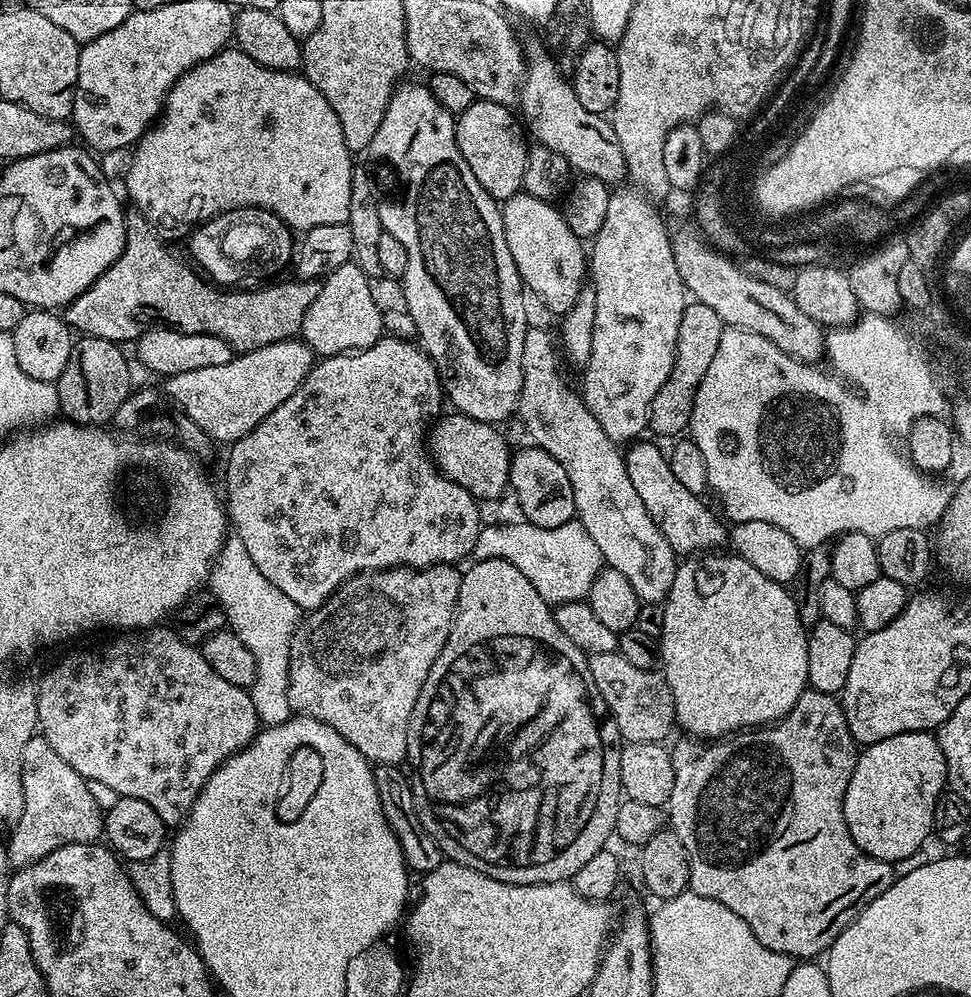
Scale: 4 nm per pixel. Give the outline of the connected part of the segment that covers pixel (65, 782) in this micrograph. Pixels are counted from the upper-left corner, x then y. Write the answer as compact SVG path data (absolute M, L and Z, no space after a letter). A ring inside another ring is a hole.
M37 734L33 736L30 742L26 742L26 750L22 750L22 798L24 799L24 813L20 819L20 823L15 825L14 832L16 837L13 838L12 844L7 845L8 850L8 863L13 869L19 870L24 867L25 864L35 864L37 860L40 860L46 854L50 854L54 850L58 850L62 846L67 844L95 844L105 835L104 831L104 812L100 804L96 801L96 796L93 785L89 781L85 780L82 774L78 774L78 770L74 770L74 766L70 766L70 762L65 762L63 758L58 758L58 754L54 754L54 750L47 742L45 742L43 735Z

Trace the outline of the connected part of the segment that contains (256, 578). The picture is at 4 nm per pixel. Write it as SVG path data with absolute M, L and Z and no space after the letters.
M235 534L225 539L220 555L216 557L210 573L211 595L224 611L227 627L254 654L256 681L250 695L254 702L256 719L261 725L271 726L291 720L294 713L288 701L288 667L292 635L302 623L302 610L278 586L273 586L258 571L258 566L246 554L246 546Z

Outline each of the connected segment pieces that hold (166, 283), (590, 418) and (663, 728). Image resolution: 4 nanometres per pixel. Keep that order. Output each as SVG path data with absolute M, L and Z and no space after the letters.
M129 211L125 215L124 226L128 229L128 233L124 239L122 254L66 309L67 323L73 329L81 328L79 330L81 333L107 340L135 342L140 339L140 335L145 330L153 326L163 326L175 328L176 331L186 334L213 336L222 343L229 344L237 353L254 352L264 346L300 336L300 327L306 318L306 310L314 306L314 298L318 298L320 293L321 281L319 279L291 278L292 280L284 280L281 284L272 284L269 288L260 288L257 292L221 290L209 283L203 275L195 276L160 241L161 233L152 227L152 223L141 212Z
M536 326L529 327L528 333L524 335L522 342L522 390L520 391L520 403L518 405L518 417L524 423L524 428L528 431L528 436L533 445L542 450L546 450L546 454L550 454L550 458L554 458L554 462L558 462L558 466L562 466L562 470L566 470L566 478L570 478L570 486L574 486L574 506L576 507L576 516L578 522L586 530L586 534L590 534L590 538L594 538L594 546L598 546L603 563L607 567L618 570L618 574L623 574L626 577L626 582L630 582L630 586L634 586L634 594L638 594L638 598L645 604L660 604L667 600L668 591L676 577L676 569L678 567L677 553L672 551L670 542L666 542L666 538L658 530L658 526L654 526L654 522L650 518L650 514L646 514L646 506L642 506L642 498L638 498L638 490L634 490L634 482L630 482L630 474L628 473L628 466L622 452L619 452L617 441L612 440L592 414L590 414L587 407L584 405L583 399L579 395L576 396L570 389L564 388L564 380L560 377L560 364L558 359L558 344L552 336L544 328L536 328Z
M619 651L588 656L588 665L590 678L594 678L594 686L598 686L602 702L606 702L608 714L616 724L616 731L625 741L660 742L665 739L663 736L676 724L676 715L668 684L659 671L638 670L638 666L630 666L630 662L626 662Z

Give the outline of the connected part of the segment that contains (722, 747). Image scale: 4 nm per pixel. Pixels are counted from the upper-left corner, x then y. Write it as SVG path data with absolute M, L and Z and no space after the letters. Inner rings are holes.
M805 690L781 720L767 726L741 730L731 736L712 738L707 742L700 738L683 739L670 748L674 766L674 790L670 790L666 813L671 831L676 832L678 838L682 838L682 846L686 846L688 851L689 889L702 894L702 898L714 898L714 902L722 902L722 906L734 910L734 914L738 914L738 918L742 918L742 922L746 922L746 926L754 930L754 938L758 938L762 946L800 962L823 957L838 938L838 934L850 927L860 912L866 910L870 902L874 902L874 898L890 890L894 879L893 865L861 850L846 826L844 795L846 786L850 786L850 778L854 774L858 745L850 734L850 726L844 717L843 703L831 692Z

